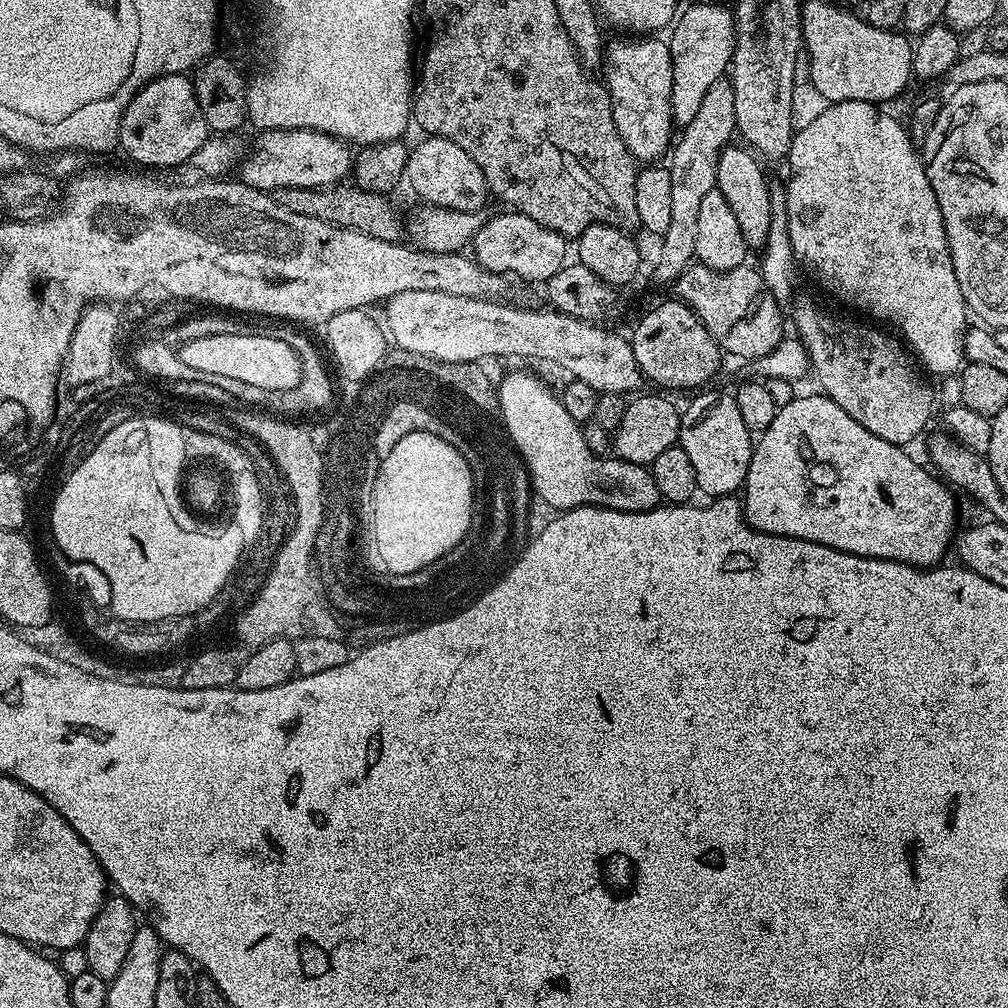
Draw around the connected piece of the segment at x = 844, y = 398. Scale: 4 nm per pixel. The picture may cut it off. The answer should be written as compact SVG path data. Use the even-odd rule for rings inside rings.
M797 295L790 305L790 311L791 327L792 324L796 327L795 335L805 348L811 371L814 374L816 371L816 376L824 387L821 388L823 395L838 402L838 406L842 406L842 410L846 410L846 414L850 414L850 418L858 422L858 426L866 426L870 434L878 434L878 438L891 444L908 446L911 440L925 435L924 427L932 416L932 410L934 411L933 389L924 385L924 380L920 377L921 369L914 363L909 349L895 335L887 336L886 333L879 332L884 330L871 323L868 325L859 324L856 320L839 320L826 309L819 308L808 296Z

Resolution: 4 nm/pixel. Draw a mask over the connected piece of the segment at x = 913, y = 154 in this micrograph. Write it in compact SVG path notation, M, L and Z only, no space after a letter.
M847 100L837 104L829 103L801 132L799 129L793 135L792 145L786 157L786 165L788 164L786 210L788 211L790 246L794 246L797 265L803 271L805 268L830 295L837 296L848 308L857 308L858 311L873 316L873 318L868 317L873 321L881 320L881 322L876 321L881 325L893 324L897 328L895 331L902 337L903 343L914 353L915 359L925 369L928 367L936 378L943 378L959 373L965 363L964 333L970 324L970 313L962 294L962 286L958 286L958 274L954 274L954 262L950 258L950 246L946 238L946 226L942 222L942 210L938 206L938 198L934 198L934 186L930 186L930 178L926 178L921 153L912 137L909 136L907 127L901 121L899 124L890 113L883 112L884 110L883 107L875 104L857 100Z

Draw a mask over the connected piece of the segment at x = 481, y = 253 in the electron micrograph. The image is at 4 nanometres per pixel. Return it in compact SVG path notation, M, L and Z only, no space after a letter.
M504 210L501 216L489 215L485 219L472 240L470 252L477 264L491 272L503 272L520 280L547 282L564 267L564 255L570 252L570 244L560 233L542 226L534 218L526 218L526 214L521 212Z

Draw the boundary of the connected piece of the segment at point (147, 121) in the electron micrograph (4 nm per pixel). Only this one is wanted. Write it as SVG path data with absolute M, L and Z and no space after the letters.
M170 74L154 78L134 94L128 104L123 105L120 112L119 147L136 164L145 164L148 168L176 168L179 164L187 165L192 156L210 138L206 118L202 118L202 106L198 106L198 98L194 94L191 79L184 74Z

